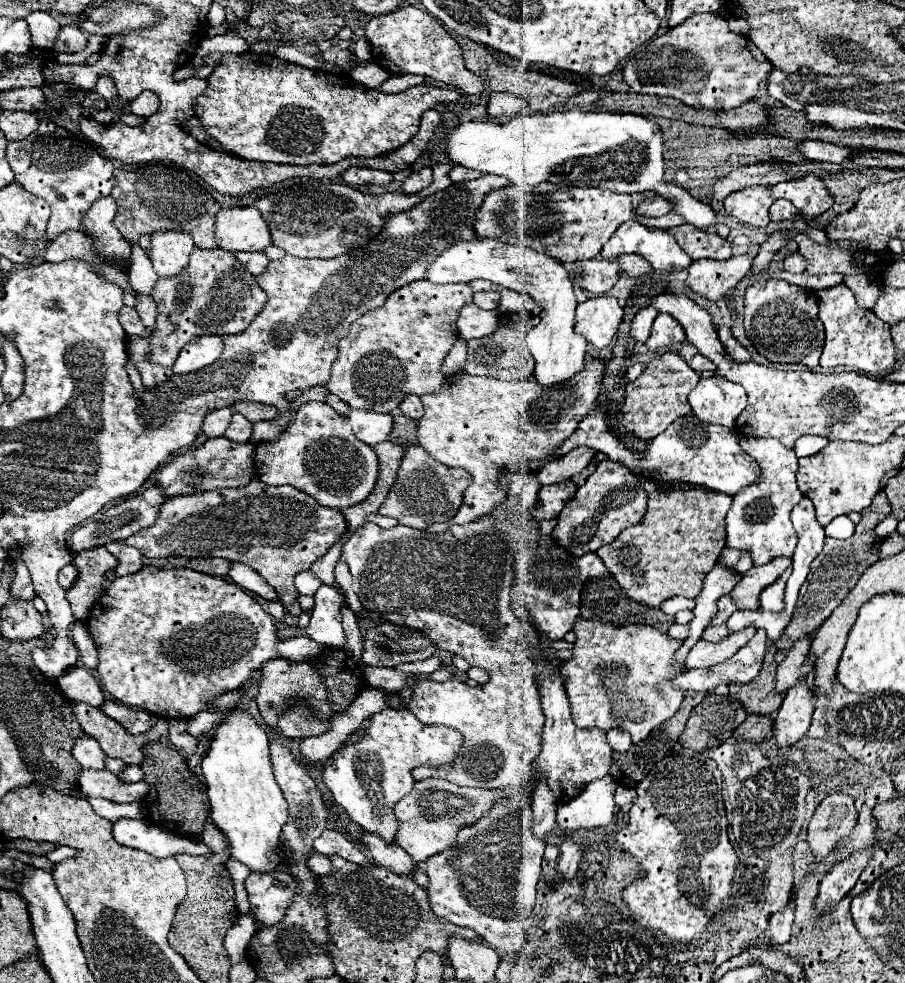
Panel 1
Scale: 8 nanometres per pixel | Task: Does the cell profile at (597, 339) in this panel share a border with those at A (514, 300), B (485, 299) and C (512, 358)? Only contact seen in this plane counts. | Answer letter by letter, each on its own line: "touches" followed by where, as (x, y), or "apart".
A: apart
B: apart
C: apart

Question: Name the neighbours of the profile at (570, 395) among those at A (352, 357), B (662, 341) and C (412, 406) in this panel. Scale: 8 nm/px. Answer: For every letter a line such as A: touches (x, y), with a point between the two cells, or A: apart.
A: touches (433, 391)
B: apart
C: touches (423, 408)

